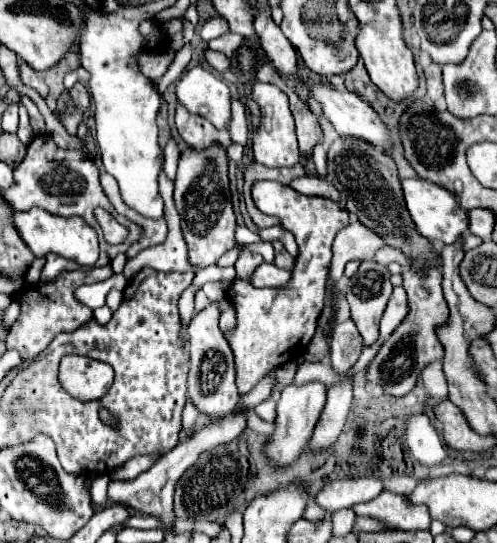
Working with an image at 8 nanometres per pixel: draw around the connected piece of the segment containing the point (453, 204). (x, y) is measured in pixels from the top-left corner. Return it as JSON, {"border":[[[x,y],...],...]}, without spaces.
{"border":[[[403,179],[401,185],[403,185],[403,197],[409,215],[423,237],[437,239],[441,243],[453,243],[463,233],[467,233],[467,211],[459,207],[457,199],[447,189],[423,179]]]}

